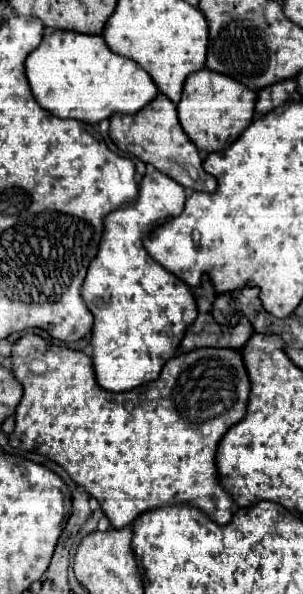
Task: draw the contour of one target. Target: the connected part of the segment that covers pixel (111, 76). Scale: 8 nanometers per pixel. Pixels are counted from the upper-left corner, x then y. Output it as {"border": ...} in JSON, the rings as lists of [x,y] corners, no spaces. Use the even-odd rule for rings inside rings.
{"border":[[[53,30],[27,56],[25,72],[31,92],[41,108],[59,118],[97,124],[111,114],[135,114],[159,94],[151,76],[133,60],[109,50],[103,36]]]}

